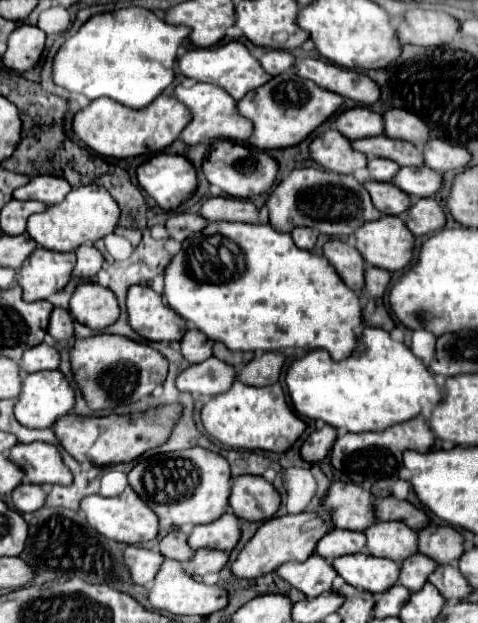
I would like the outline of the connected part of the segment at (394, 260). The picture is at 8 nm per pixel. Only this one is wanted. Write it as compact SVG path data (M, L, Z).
M380 216L354 230L356 250L364 262L384 270L402 270L412 258L414 236L400 216Z

